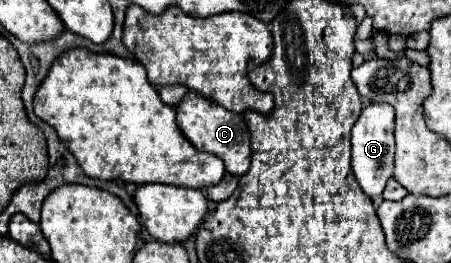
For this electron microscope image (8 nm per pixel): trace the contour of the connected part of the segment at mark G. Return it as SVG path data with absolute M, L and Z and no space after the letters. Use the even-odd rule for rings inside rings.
M368 102L362 110L362 116L352 128L352 158L350 168L354 178L366 196L380 196L386 182L392 178L394 168L394 108L390 104L372 104Z

